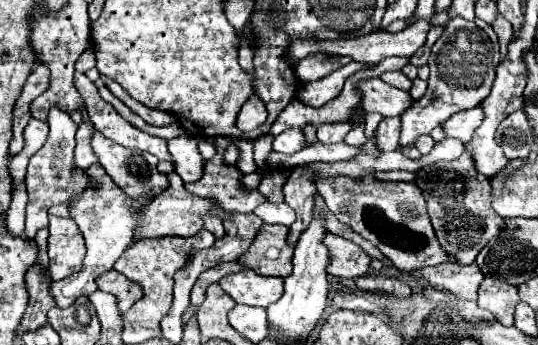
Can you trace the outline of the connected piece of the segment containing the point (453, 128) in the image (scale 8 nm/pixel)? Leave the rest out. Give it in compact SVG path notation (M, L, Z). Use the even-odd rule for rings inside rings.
M480 104L480 106L472 108L472 110L464 110L460 114L454 114L442 126L446 130L446 136L458 138L462 142L470 142L476 126L480 126L482 120L484 120L484 112L482 112L482 104Z

